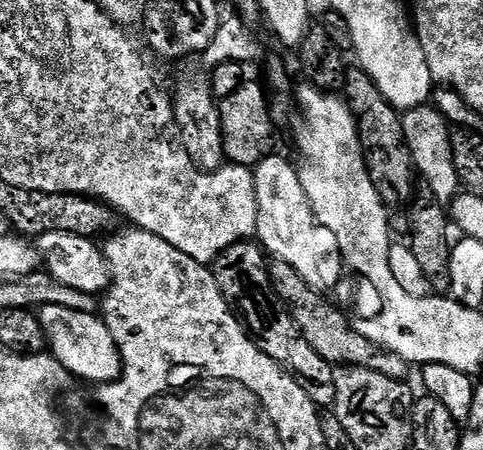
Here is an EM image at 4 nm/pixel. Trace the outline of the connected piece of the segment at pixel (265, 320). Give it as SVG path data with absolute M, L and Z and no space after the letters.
M253 240L241 241L228 247L212 263L212 272L224 299L231 309L240 314L240 320L247 333L264 351L264 355L271 357L275 363L281 365L287 373L291 373L308 391L308 399L312 399L319 407L333 406L336 399L336 379L334 378L335 366L329 365L304 339L294 321L294 314L284 302L278 298L274 290L274 281L266 270L267 254L262 246Z

